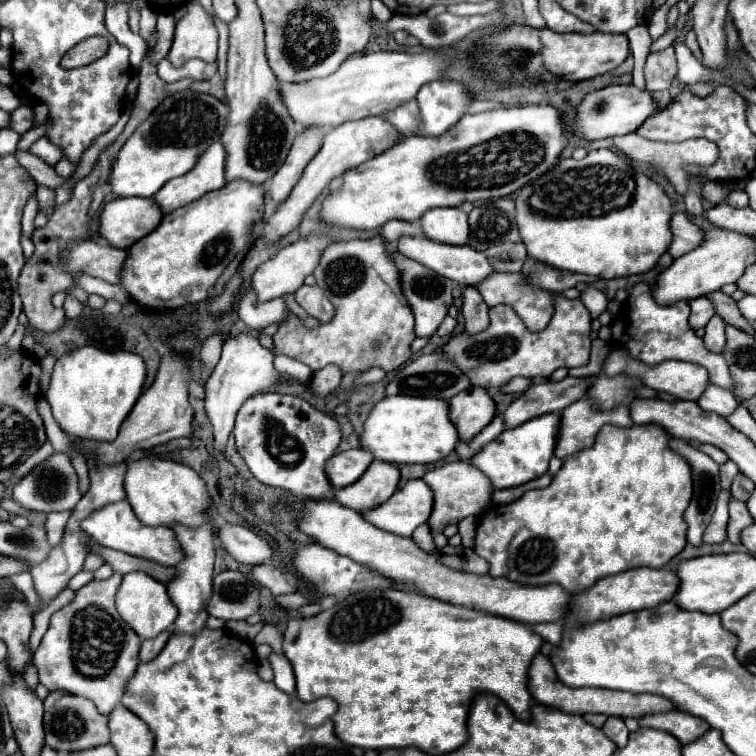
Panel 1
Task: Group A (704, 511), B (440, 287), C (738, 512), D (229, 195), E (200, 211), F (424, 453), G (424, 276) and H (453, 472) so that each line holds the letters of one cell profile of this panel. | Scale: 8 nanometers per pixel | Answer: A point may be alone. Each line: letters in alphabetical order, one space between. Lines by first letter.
A
B G
C
D E
F
H

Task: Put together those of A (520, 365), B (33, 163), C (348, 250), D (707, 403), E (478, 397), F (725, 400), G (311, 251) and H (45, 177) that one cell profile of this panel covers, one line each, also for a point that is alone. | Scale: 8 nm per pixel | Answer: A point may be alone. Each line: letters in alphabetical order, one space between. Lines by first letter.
A
B H
C
D F
E
G

